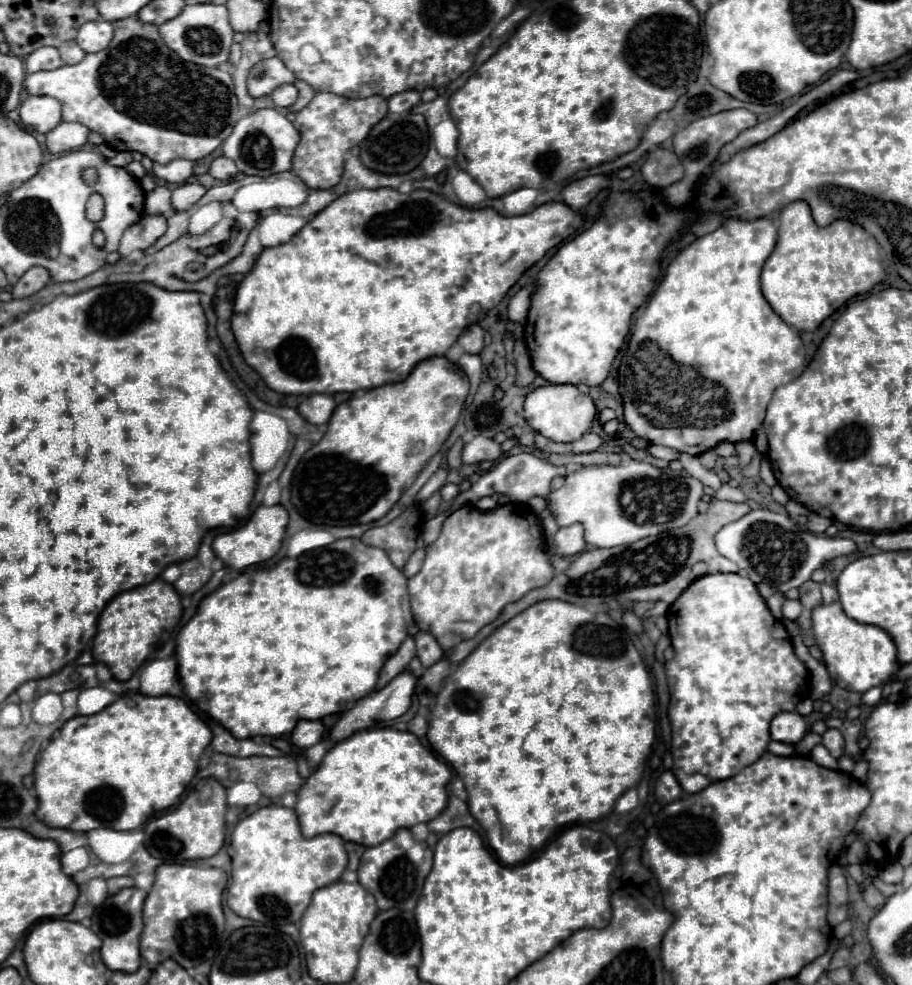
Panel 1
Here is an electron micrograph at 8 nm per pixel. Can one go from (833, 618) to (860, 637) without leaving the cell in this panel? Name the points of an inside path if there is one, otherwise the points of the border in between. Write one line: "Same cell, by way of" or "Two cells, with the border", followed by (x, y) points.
Same cell, by way of (850, 626)

